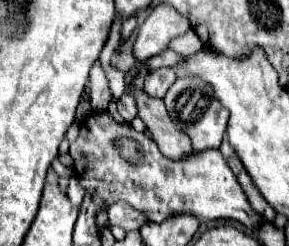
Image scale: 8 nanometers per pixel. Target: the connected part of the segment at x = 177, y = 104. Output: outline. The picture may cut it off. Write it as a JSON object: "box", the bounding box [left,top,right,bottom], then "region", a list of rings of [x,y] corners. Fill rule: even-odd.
{"box":[163,76,229,152],"region":[[[179,76],[173,82],[173,86],[167,90],[163,100],[165,100],[171,120],[175,120],[175,124],[179,124],[179,128],[183,128],[183,132],[187,132],[187,136],[191,138],[195,152],[221,146],[229,112],[219,104],[219,100],[215,98],[209,84],[205,84],[197,78],[191,78],[191,76]]]}

